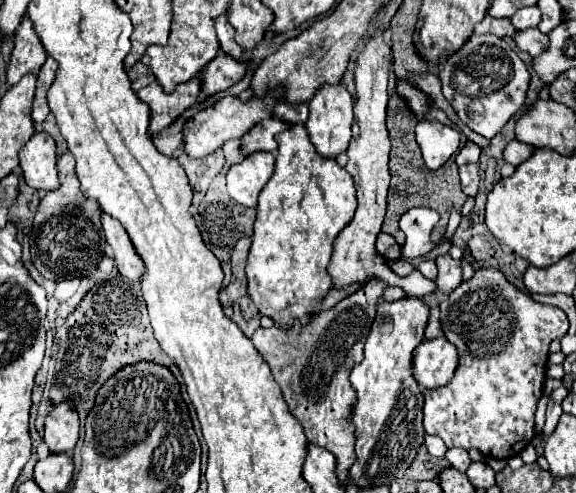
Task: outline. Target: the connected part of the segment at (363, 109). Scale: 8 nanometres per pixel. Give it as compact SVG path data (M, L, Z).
M374 33L374 37L366 43L364 51L356 59L356 105L354 105L354 127L352 141L348 147L348 163L346 171L354 177L356 193L358 193L358 209L354 219L344 227L334 243L332 261L328 265L328 273L332 277L334 289L346 289L350 285L362 283L370 277L380 277L396 287L402 288L409 296L422 297L436 291L433 280L425 278L420 271L414 270L406 277L398 277L386 265L386 259L376 249L376 237L382 231L382 221L386 215L386 195L390 187L390 137L386 131L386 105L388 105L388 73L390 67L384 63L384 57L390 53L388 43L382 33Z

